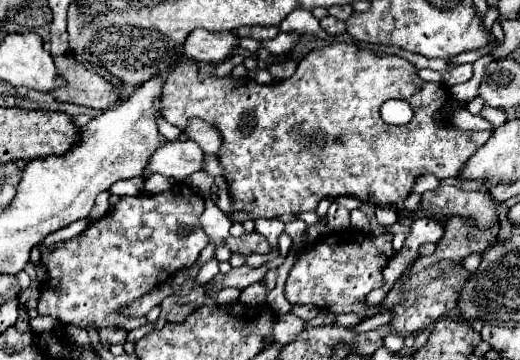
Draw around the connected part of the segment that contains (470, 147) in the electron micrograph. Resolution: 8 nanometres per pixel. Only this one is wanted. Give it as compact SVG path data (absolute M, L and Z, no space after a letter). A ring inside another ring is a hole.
M334 43L310 51L298 63L292 77L272 85L258 85L250 77L208 77L200 81L194 63L176 65L164 81L162 115L182 131L190 117L200 117L220 131L222 147L218 151L218 161L226 173L226 189L232 199L228 213L232 223L260 217L274 219L284 213L296 215L302 211L316 211L322 199L336 199L340 195L356 197L362 203L396 207L400 217L410 219L410 211L404 209L404 199L410 195L416 177L424 173L432 173L438 179L458 177L464 163L490 137L488 131L468 133L454 127L450 121L446 123L442 107L450 101L450 91L446 91L442 83L422 81L410 61L394 55L376 55L356 47L354 43ZM388 99L410 103L414 109L412 123L384 123L380 107Z

